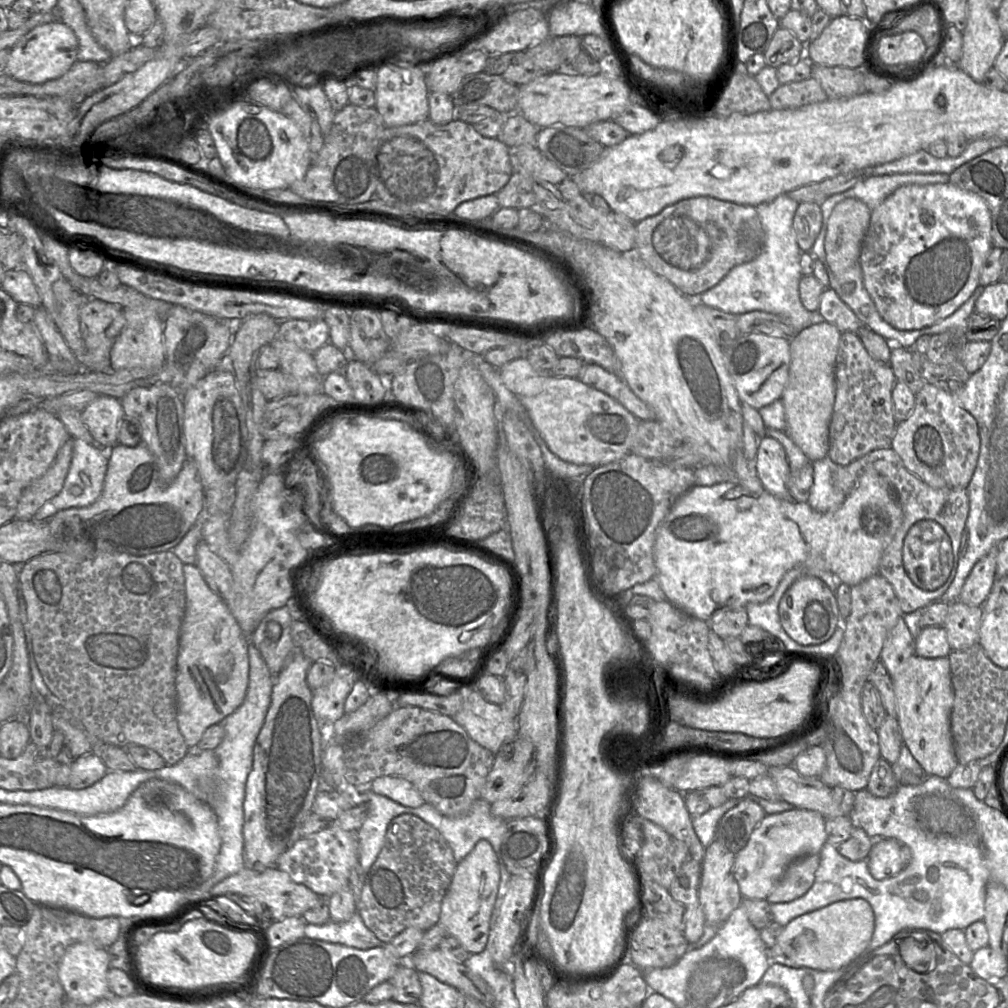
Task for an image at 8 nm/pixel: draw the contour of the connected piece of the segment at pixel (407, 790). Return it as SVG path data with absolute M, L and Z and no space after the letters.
M380 776L368 786L374 793L390 798L407 807L420 807L425 802L416 787L399 776Z

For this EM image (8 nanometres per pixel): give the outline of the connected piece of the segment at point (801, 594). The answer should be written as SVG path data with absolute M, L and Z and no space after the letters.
M800 576L786 590L778 606L780 623L788 636L800 645L817 645L826 642L839 622L839 610L834 594L819 578Z

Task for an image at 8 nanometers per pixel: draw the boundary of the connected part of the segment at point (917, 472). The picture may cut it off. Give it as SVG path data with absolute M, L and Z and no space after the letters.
M925 383L915 395L915 405L910 416L897 424L891 448L902 459L907 470L930 487L967 489L979 457L979 429L974 417L956 402L953 395L939 385Z

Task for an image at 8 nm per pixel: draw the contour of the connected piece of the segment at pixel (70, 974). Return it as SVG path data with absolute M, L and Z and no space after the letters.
M76 943L68 947L58 969L59 980L66 999L82 1005L92 1005L105 997L113 995L107 981L108 970L109 954L106 948L95 947L86 943Z

